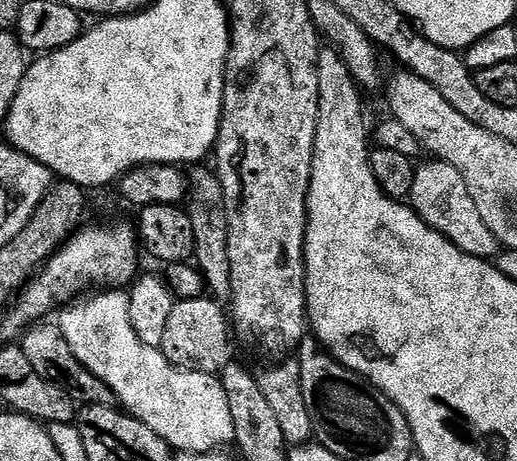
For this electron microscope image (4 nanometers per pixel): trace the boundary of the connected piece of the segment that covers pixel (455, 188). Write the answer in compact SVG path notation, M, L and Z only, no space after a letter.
M434 159L429 162L422 167L420 165L414 172L413 187L408 196L411 207L430 228L436 229L468 256L493 260L500 251L498 242L481 220L480 213L469 196L464 177L455 166L442 160Z

